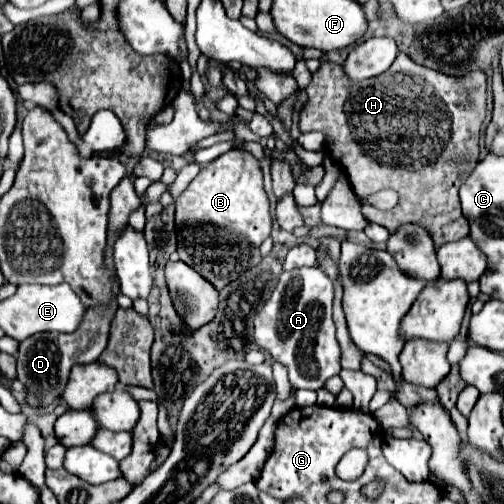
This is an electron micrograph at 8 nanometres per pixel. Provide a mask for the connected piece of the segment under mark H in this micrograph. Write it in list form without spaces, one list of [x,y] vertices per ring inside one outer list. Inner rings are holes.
[[[399,54],[387,72],[371,80],[353,82],[347,80],[347,74],[339,64],[323,62],[321,68],[313,74],[313,80],[307,86],[307,94],[309,102],[299,118],[301,132],[319,130],[327,136],[325,152],[341,168],[345,168],[345,174],[355,192],[359,196],[375,194],[383,188],[401,192],[401,204],[397,204],[393,210],[363,206],[363,216],[369,222],[385,226],[389,234],[407,222],[419,224],[431,232],[435,248],[461,240],[469,234],[469,224],[461,214],[459,188],[479,162],[479,128],[485,118],[487,98],[487,76],[483,70],[469,72],[467,76],[455,80],[455,76],[423,68],[421,64],[415,64],[411,58],[407,58],[407,54]]]

